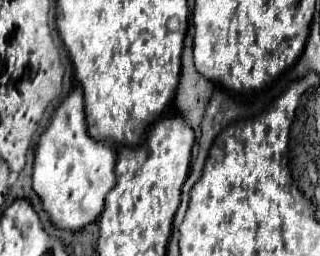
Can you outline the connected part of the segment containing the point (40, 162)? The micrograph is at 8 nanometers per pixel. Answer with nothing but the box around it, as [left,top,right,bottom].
[34,86,116,230]

